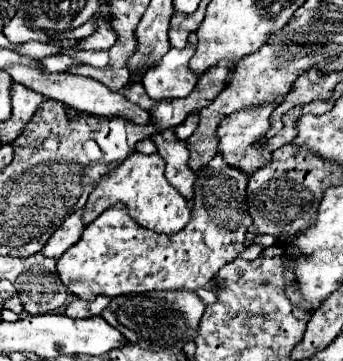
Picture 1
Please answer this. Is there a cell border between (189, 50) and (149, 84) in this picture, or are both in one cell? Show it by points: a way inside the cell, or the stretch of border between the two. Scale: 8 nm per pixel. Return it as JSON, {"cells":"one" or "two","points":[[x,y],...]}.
{"cells":"one","points":[[150,81]]}

